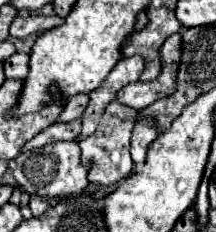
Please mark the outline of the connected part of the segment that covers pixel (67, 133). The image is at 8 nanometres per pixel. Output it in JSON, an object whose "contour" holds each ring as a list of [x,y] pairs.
{"contour":[[[80,119],[70,121],[70,123],[54,123],[52,127],[46,127],[42,133],[38,133],[34,139],[30,139],[22,151],[34,149],[34,147],[44,147],[54,141],[74,141],[80,133]]]}

